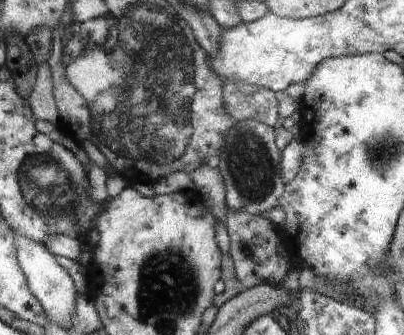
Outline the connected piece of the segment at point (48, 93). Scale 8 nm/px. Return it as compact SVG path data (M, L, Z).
M49 62L40 64L38 83L29 101L37 119L48 121L53 125L61 125L62 116L55 95L54 75Z

